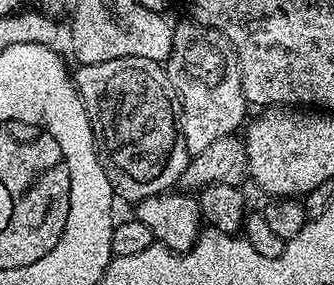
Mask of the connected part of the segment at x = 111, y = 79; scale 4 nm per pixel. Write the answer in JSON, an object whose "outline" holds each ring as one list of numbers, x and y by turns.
{"outline":[[131,56,130,58,110,58,110,62,94,62,93,64,81,64,75,69,74,79,76,87,80,89,80,97,84,103,84,109,88,116,94,117,94,135,96,138,96,154,100,157,100,164,106,170,106,178,112,183,113,193,124,200,139,202,159,196,160,193,169,191,179,181,182,170,186,170,189,162,188,147,184,141,184,135,180,129,180,97,176,95,174,86,168,77,167,67,161,61]]}

